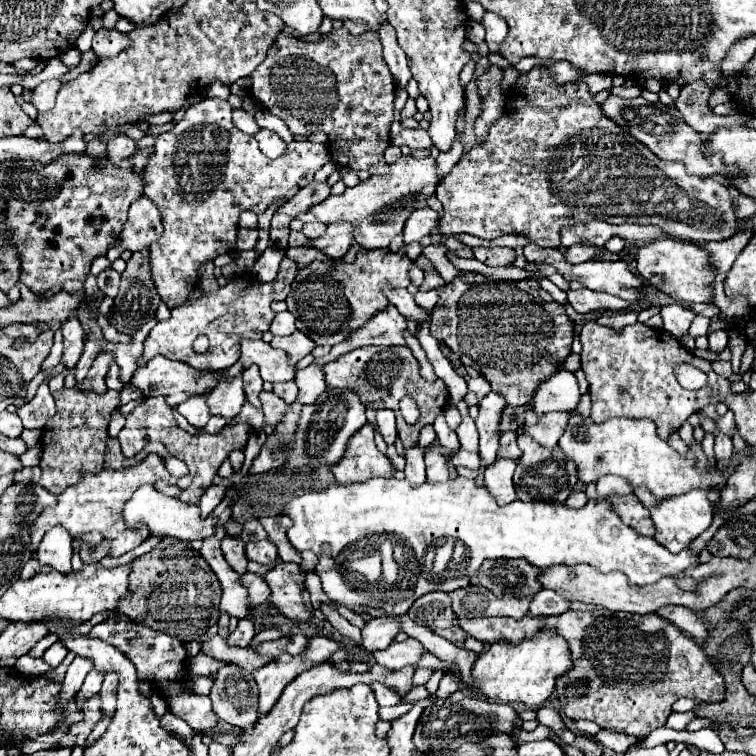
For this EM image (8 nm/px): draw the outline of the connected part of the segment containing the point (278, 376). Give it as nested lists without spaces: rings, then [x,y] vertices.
[[[244,340],[240,342],[240,348],[242,370],[246,370],[246,366],[256,364],[260,368],[260,376],[264,382],[274,384],[294,380],[294,366],[288,364],[284,350],[276,350],[264,340]]]

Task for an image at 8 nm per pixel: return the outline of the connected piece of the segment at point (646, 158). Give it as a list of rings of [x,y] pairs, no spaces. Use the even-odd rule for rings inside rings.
[[[532,68],[528,74],[520,74],[516,86],[510,90],[510,98],[514,110],[506,112],[494,126],[490,126],[488,140],[460,158],[436,188],[436,196],[442,202],[440,234],[472,234],[486,240],[494,240],[500,234],[524,234],[538,246],[558,248],[562,226],[596,218],[608,224],[656,224],[666,234],[688,242],[720,242],[740,232],[736,206],[724,184],[714,178],[690,176],[682,162],[660,160],[626,130],[616,126],[616,122],[606,118],[600,106],[592,102],[592,94],[584,84],[562,86],[552,80],[550,70]],[[664,198],[694,200],[688,210],[682,210],[678,200],[676,204],[666,200],[668,212],[664,214]]]

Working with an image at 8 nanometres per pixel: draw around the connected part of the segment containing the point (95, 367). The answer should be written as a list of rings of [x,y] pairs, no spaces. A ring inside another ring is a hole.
[[[102,350],[100,356],[96,356],[96,360],[94,360],[94,364],[92,364],[92,368],[90,368],[90,372],[88,372],[82,388],[84,390],[92,390],[92,392],[106,392],[106,380],[104,378],[106,378],[106,374],[110,370],[110,364],[114,360],[116,358],[114,358],[112,352]]]

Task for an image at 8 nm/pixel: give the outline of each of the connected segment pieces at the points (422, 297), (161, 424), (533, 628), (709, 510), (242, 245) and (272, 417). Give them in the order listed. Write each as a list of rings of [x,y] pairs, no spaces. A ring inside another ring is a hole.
[[[432,288],[432,290],[428,290],[428,292],[418,292],[416,294],[416,304],[418,306],[422,306],[422,308],[426,308],[428,312],[432,312],[432,308],[436,306],[436,302],[438,302],[438,298],[440,298],[440,288]]]
[[[146,398],[144,404],[136,406],[128,416],[126,416],[126,424],[124,428],[120,430],[118,434],[118,440],[120,440],[120,446],[122,446],[122,454],[126,458],[132,458],[136,456],[148,442],[162,442],[166,446],[166,450],[174,456],[178,456],[180,460],[184,460],[188,464],[188,470],[190,470],[190,476],[194,478],[192,484],[180,492],[180,500],[184,502],[190,502],[190,504],[196,504],[200,500],[200,496],[204,494],[204,490],[212,484],[214,476],[218,474],[218,468],[220,464],[228,458],[228,454],[234,450],[234,448],[244,448],[248,438],[252,434],[252,426],[248,422],[238,422],[238,424],[226,424],[218,434],[208,434],[206,430],[200,430],[200,434],[190,434],[186,430],[182,430],[178,424],[176,424],[176,418],[174,418],[174,410],[172,406],[164,400],[164,398]]]
[[[596,608],[592,612],[576,612],[566,610],[558,616],[524,616],[520,620],[512,618],[472,618],[458,620],[458,624],[484,644],[506,642],[518,644],[524,638],[532,638],[536,632],[548,628],[566,638],[572,654],[572,668],[568,674],[562,674],[556,680],[556,694],[562,706],[562,712],[572,720],[592,720],[602,730],[614,730],[622,734],[630,734],[642,738],[652,730],[666,724],[666,718],[672,712],[672,704],[678,698],[694,698],[698,702],[722,702],[724,700],[724,680],[716,672],[716,668],[708,662],[704,648],[692,636],[686,636],[678,626],[666,622],[666,618],[658,614],[620,614],[604,608]]]
[[[690,490],[682,496],[666,498],[658,506],[650,508],[650,516],[656,526],[656,540],[666,546],[672,554],[684,550],[690,546],[692,540],[696,540],[714,520],[714,504],[708,500],[710,490]]]
[[[240,228],[238,230],[238,250],[252,250],[258,242],[258,230],[250,228]]]
[[[270,390],[260,392],[260,400],[262,400],[262,410],[264,410],[264,432],[272,434],[272,430],[276,428],[276,422],[284,418],[284,410],[288,410],[288,404]]]

